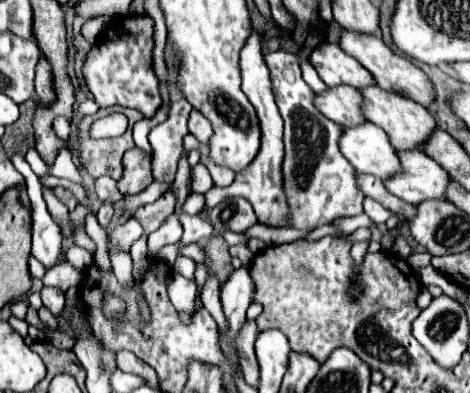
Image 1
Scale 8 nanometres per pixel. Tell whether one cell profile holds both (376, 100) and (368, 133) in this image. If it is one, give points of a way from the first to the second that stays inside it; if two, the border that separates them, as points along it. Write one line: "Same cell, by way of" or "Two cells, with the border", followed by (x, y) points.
Two cells, with the border (367, 122), (375, 123), (378, 127), (384, 129), (390, 138), (392, 147), (397, 149), (398, 152)

